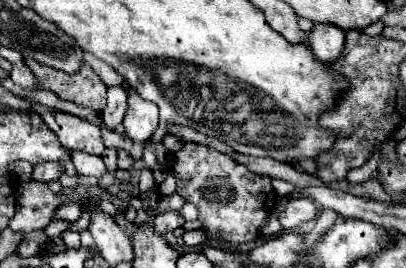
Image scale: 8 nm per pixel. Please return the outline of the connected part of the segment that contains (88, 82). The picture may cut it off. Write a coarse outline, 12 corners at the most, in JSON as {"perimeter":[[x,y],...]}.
{"perimeter":[[23,62],[41,90],[103,112],[107,86],[91,66],[75,74]]}

